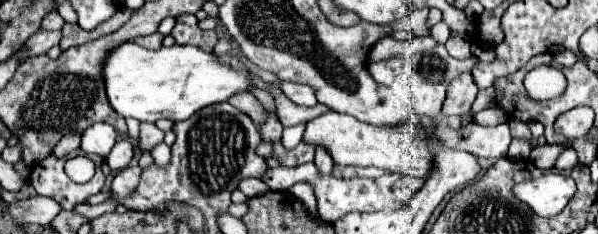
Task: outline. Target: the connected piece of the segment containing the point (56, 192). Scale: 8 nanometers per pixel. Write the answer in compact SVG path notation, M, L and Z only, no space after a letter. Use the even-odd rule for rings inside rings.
M81 148L73 150L71 154L63 156L63 158L55 158L55 156L47 156L41 162L37 162L35 166L31 166L29 170L29 184L35 188L37 194L41 196L51 196L55 198L65 210L73 210L77 204L87 204L87 198L101 192L103 184L105 184L105 174L101 172L101 164L103 158L97 154L87 154ZM75 156L87 156L95 162L95 176L87 182L87 184L75 184L65 172L63 166L69 158Z

